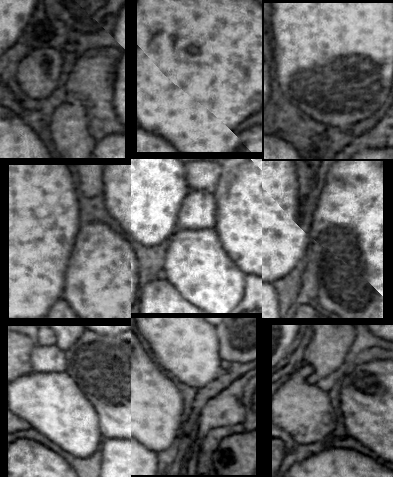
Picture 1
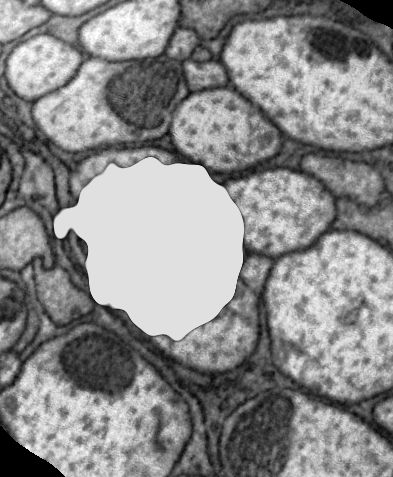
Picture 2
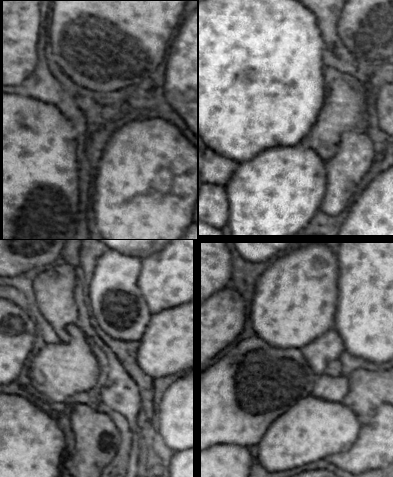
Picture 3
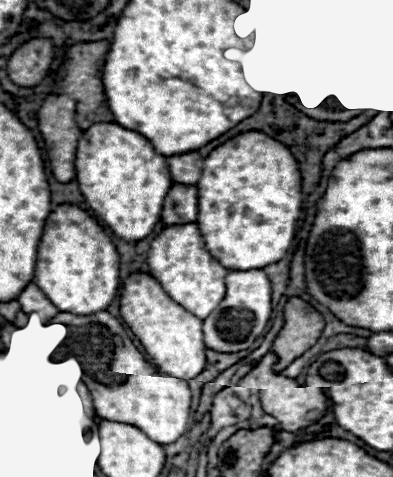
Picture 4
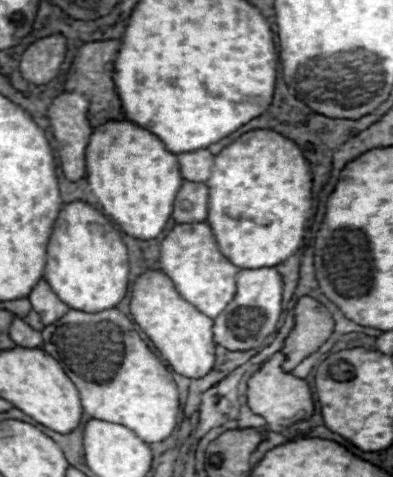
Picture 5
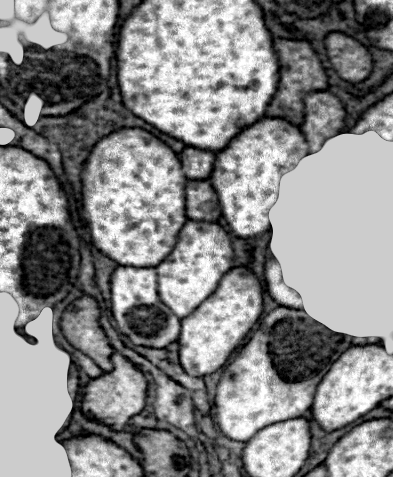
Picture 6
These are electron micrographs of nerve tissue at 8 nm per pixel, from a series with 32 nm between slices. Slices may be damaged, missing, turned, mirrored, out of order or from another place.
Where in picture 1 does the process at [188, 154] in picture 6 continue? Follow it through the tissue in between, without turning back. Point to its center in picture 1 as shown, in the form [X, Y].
[200, 175]

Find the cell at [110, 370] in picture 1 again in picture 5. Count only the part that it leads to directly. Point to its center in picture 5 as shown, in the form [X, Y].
[120, 382]

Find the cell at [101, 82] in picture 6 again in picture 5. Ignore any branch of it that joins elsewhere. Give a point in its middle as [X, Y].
[338, 10]

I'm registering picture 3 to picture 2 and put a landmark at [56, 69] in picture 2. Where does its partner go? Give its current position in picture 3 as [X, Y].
[222, 462]

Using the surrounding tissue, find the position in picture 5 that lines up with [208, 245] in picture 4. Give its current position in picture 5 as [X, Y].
[219, 245]

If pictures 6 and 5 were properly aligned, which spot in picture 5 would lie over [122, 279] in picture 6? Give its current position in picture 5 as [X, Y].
[270, 279]

